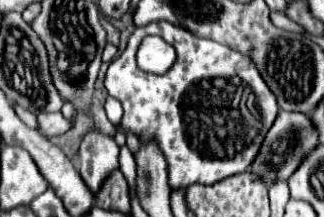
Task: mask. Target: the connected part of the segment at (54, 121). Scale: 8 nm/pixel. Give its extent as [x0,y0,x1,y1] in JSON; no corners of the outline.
[38,113,72,137]

